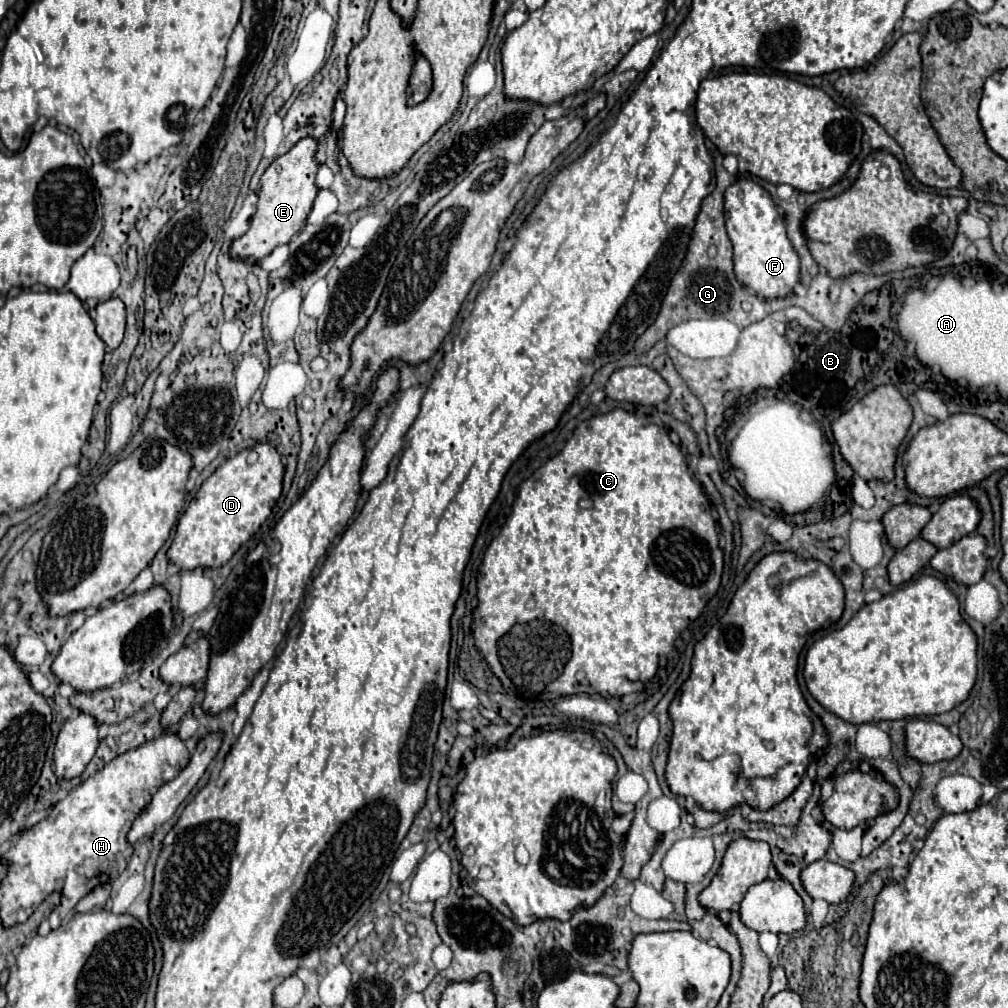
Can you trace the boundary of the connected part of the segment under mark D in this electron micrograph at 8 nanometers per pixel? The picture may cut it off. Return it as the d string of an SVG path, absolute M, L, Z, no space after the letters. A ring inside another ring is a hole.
M268 442L256 444L254 450L258 452L258 460L254 464L246 462L248 450L242 450L228 458L208 480L204 480L198 494L178 520L176 536L168 550L172 564L178 564L182 570L192 570L198 566L218 568L226 564L272 514L272 506L282 494L282 456L276 446Z

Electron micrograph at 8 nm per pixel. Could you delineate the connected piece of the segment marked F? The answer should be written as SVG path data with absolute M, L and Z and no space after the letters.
M750 178L736 180L724 192L726 230L734 246L734 274L766 300L786 298L800 284L800 258L786 234L786 226L776 222L778 210L768 190Z

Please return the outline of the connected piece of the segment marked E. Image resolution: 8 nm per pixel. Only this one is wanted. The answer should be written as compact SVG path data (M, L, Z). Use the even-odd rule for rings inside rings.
M306 136L298 140L292 150L278 156L270 164L270 168L264 172L260 180L262 188L258 194L256 214L252 216L250 230L238 240L234 240L230 246L232 258L244 258L250 262L258 262L260 258L268 256L276 246L288 244L290 238L304 228L306 218L312 210L314 198L318 194L316 172L320 164L316 160L316 148L318 148L318 140Z

